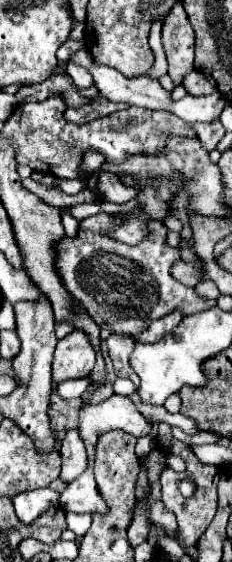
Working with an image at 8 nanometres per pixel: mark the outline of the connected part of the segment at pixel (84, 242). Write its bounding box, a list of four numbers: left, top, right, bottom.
[56,215,216,337]

